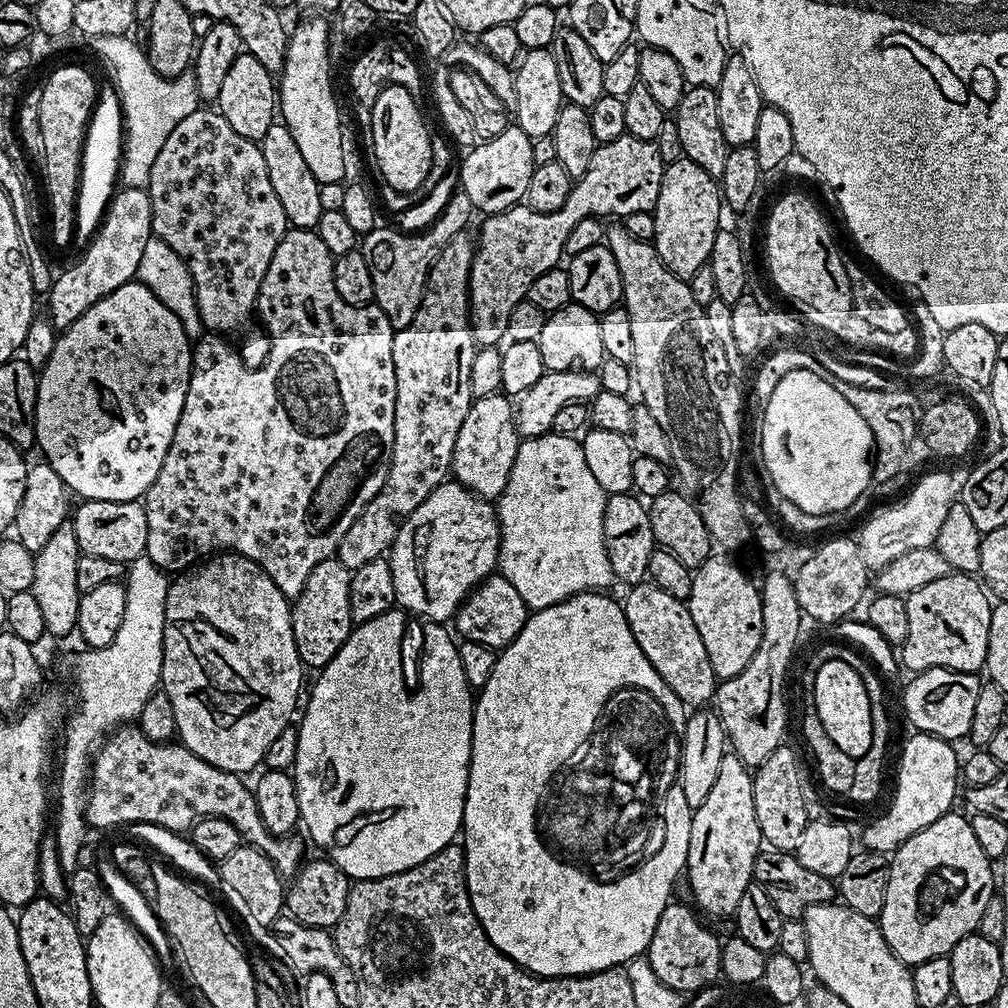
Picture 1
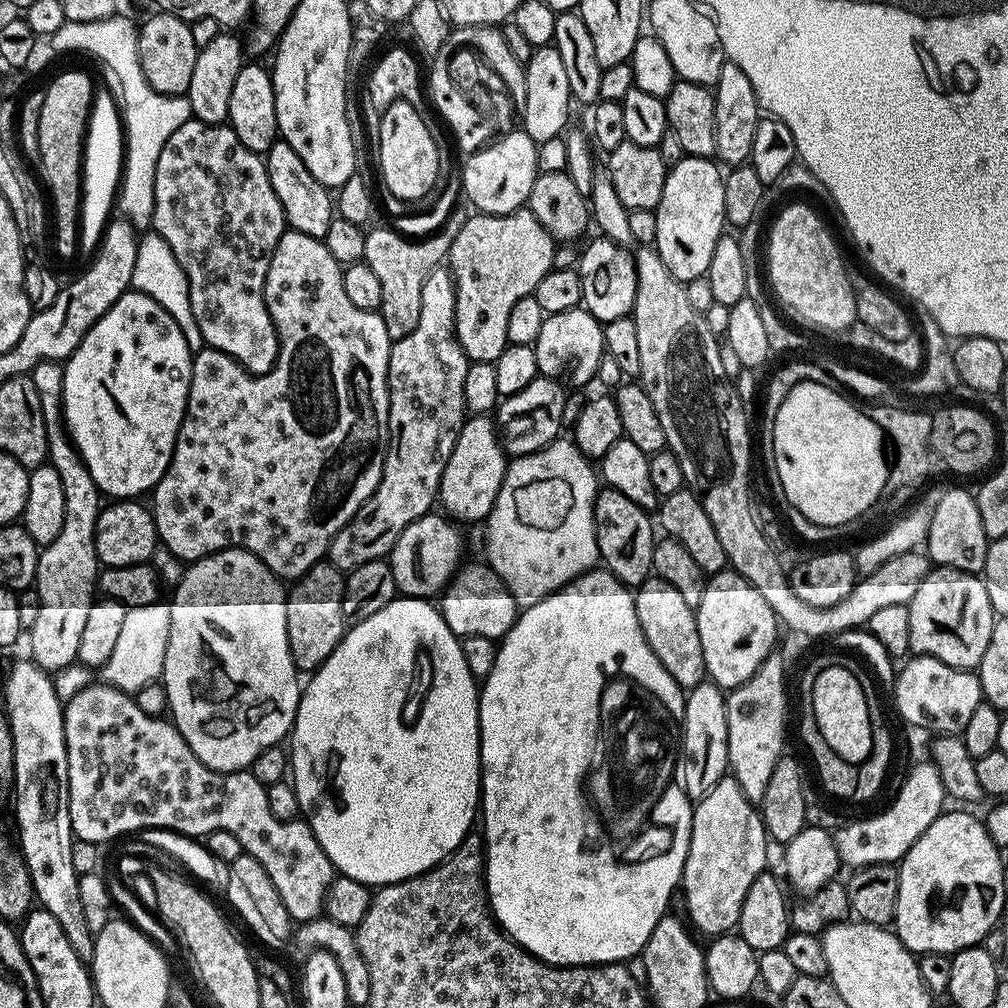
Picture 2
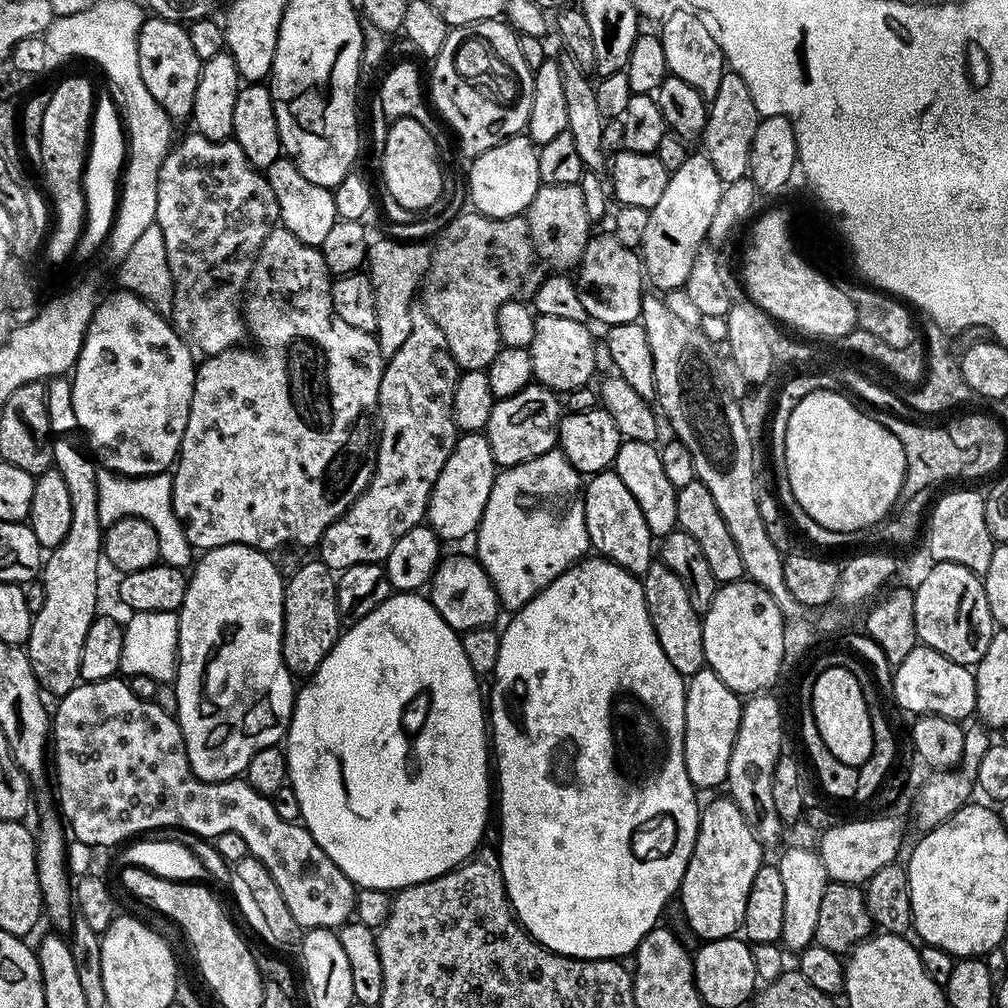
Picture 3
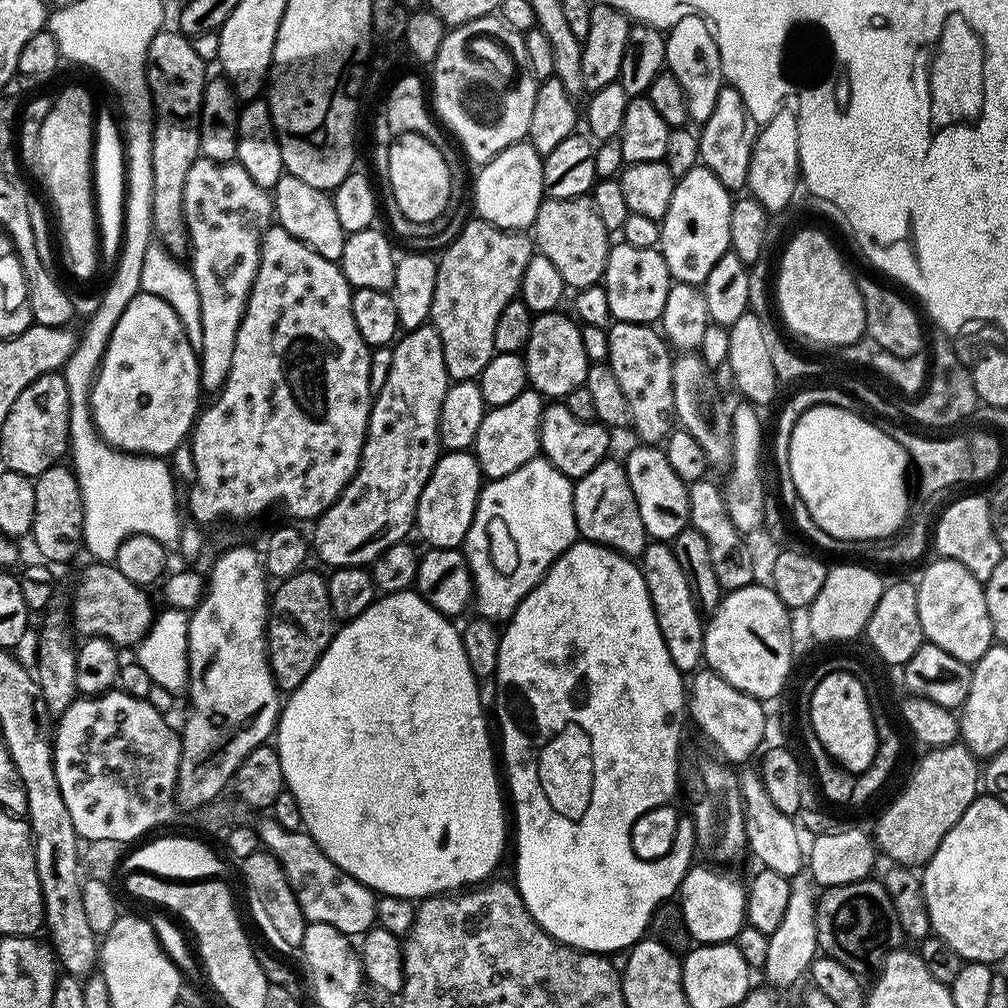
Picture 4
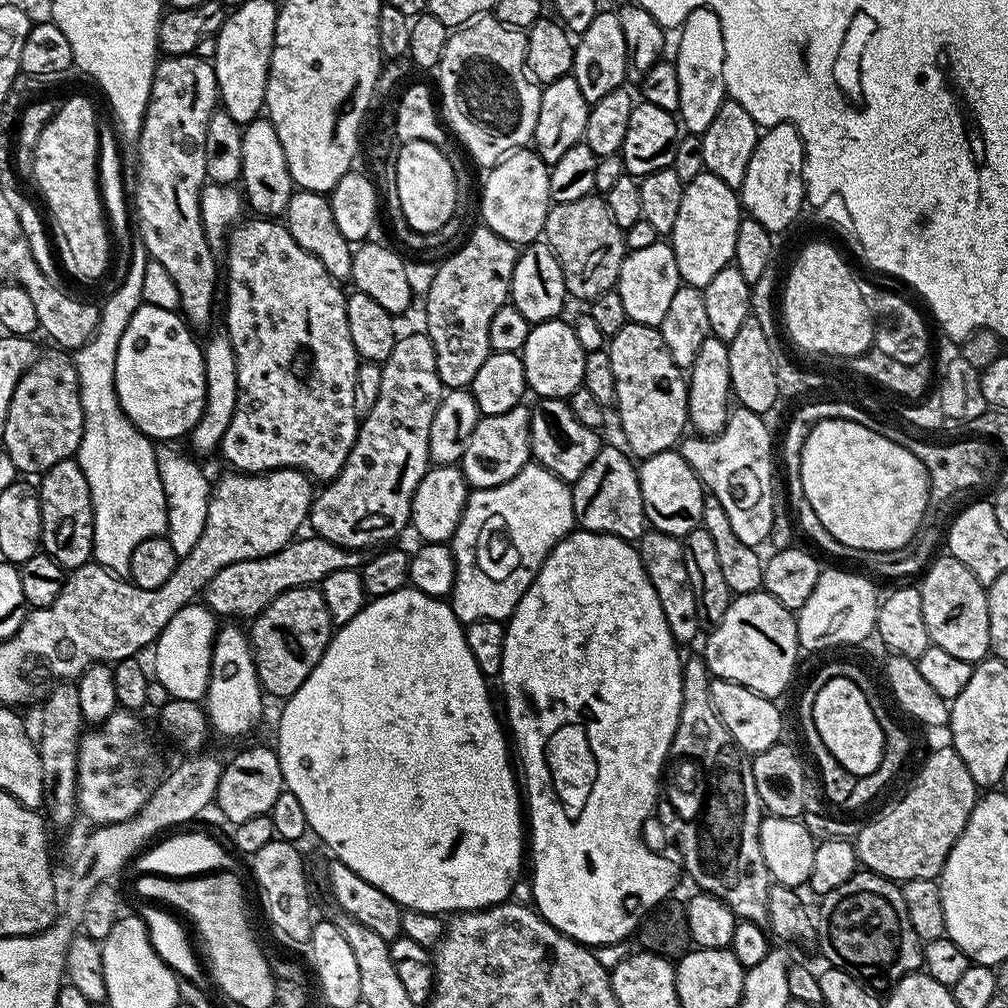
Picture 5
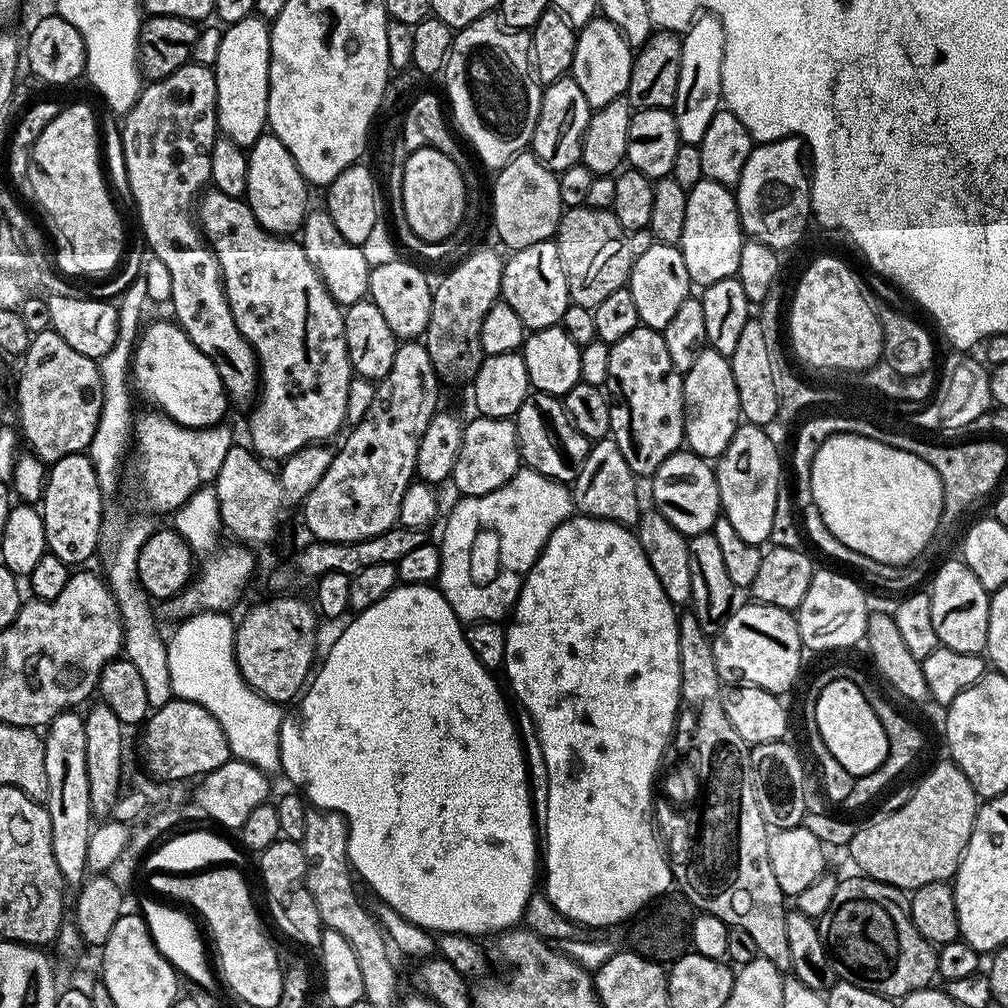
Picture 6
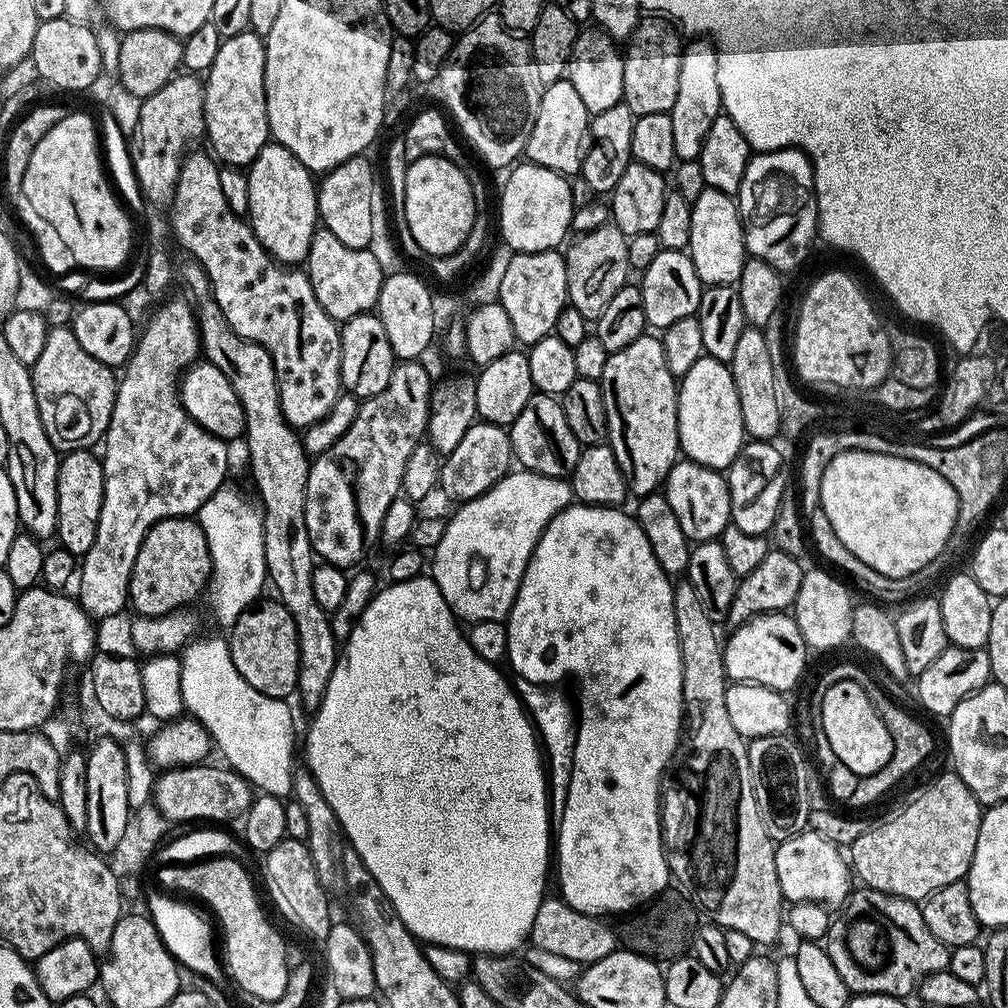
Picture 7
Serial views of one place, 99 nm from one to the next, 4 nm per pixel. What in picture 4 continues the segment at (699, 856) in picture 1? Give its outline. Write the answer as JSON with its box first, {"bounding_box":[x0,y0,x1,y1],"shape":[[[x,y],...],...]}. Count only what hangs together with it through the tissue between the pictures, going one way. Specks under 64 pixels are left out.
{"bounding_box":[678,866,746,945],"shape":[[[716,866],[708,867],[712,868],[689,868],[678,889],[678,903],[686,918],[686,926],[697,945],[727,944],[735,941],[736,935],[743,930],[746,923],[746,884],[743,879],[740,881],[738,877],[731,876],[728,870],[721,870]]]}

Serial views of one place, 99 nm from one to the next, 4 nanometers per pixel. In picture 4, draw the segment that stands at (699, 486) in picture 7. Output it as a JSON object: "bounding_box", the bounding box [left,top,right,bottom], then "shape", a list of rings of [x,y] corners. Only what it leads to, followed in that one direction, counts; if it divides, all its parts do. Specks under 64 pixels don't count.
{"bounding_box":[623,446,690,542],"shape":[[[639,446],[623,461],[630,478],[630,490],[634,490],[634,502],[638,502],[638,514],[642,514],[642,526],[656,542],[671,542],[690,524],[690,498],[688,484],[674,472],[670,458],[660,446]]]}

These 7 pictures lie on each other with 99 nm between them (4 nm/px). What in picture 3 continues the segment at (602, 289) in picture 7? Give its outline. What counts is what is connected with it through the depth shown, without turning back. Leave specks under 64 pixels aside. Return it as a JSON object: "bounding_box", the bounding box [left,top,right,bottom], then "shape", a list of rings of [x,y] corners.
{"bounding_box":[526,184,594,264],"shape":[[[541,184],[538,194],[534,194],[534,202],[530,202],[526,219],[529,235],[543,259],[545,256],[546,259],[557,260],[560,264],[576,264],[584,255],[585,257],[589,255],[594,225],[590,214],[586,214],[586,205],[579,184],[570,186]]]}

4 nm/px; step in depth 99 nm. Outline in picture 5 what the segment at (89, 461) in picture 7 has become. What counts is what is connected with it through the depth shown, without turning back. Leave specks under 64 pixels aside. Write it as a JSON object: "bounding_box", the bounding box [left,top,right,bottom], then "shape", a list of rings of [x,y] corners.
{"bounding_box":[38,458,94,570],"shape":[[[73,458],[58,462],[50,466],[50,470],[43,473],[39,480],[38,495],[42,514],[40,543],[43,551],[66,570],[89,563],[93,559],[94,506],[90,498],[90,482],[86,482],[86,474],[82,474],[80,461]]]}

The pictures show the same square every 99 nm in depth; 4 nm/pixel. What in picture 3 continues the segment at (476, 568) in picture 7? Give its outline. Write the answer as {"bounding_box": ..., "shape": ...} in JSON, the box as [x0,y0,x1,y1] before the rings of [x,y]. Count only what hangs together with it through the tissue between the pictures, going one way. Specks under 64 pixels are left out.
{"bounding_box":[474,450,589,610],"shape":[[[558,450],[542,454],[513,468],[503,469],[490,490],[480,527],[474,533],[475,540],[474,555],[486,570],[501,605],[505,609],[515,610],[530,602],[543,588],[550,586],[554,578],[585,559],[587,552],[584,551],[589,551],[581,473],[576,472],[574,466],[570,466],[570,462]]]}

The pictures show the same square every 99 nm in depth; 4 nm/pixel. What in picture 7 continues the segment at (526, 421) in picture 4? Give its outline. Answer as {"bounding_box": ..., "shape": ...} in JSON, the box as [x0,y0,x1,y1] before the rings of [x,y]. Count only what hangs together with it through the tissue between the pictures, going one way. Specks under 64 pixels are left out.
{"bounding_box":[439,422,513,502],"shape":[[[475,422],[466,430],[466,434],[462,435],[462,440],[458,443],[458,446],[455,446],[453,452],[443,457],[440,466],[439,491],[444,491],[450,499],[456,500],[455,502],[477,500],[482,493],[489,492],[494,484],[508,475],[513,464],[511,435],[501,425]]]}

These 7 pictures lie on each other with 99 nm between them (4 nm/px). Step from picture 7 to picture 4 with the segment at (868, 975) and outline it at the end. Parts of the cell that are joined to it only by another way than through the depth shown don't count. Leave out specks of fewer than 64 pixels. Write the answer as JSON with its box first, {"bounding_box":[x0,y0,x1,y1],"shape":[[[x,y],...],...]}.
{"bounding_box":[816,878,904,974],"shape":[[[869,878],[850,882],[823,889],[819,893],[816,901],[816,942],[819,951],[825,956],[834,958],[842,966],[846,966],[846,970],[864,974],[867,968],[875,969],[884,957],[901,947],[900,940],[904,939],[904,931],[898,926],[898,916],[894,914],[890,896],[886,894],[883,883],[879,879]]]}

